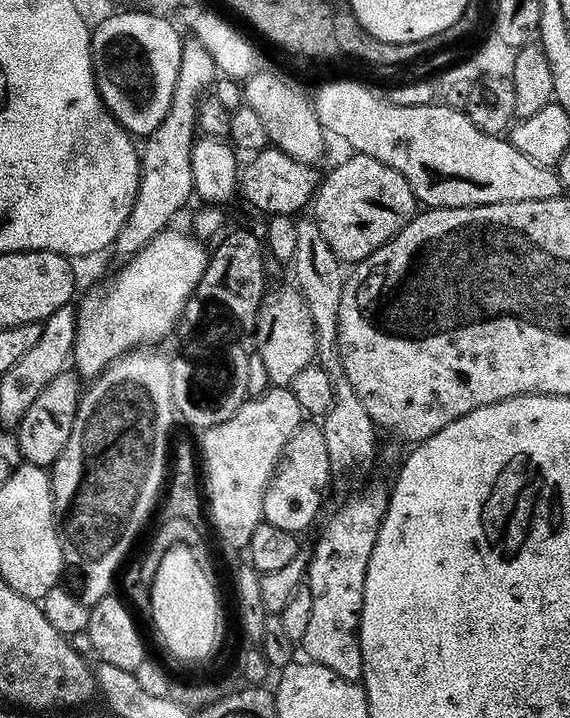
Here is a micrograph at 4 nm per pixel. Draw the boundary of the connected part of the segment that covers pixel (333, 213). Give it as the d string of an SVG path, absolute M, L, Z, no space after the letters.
M356 154L351 158L353 160L338 165L321 183L314 201L314 219L326 242L330 242L330 250L334 250L336 257L345 265L359 266L380 248L387 246L413 220L418 212L418 201L410 182L406 182L406 178L402 178L398 170L369 156Z

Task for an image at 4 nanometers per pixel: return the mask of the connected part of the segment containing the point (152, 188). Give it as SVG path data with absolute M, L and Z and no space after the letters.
M174 94L172 112L166 122L152 136L147 137L148 149L142 152L142 175L140 177L140 194L132 211L132 217L125 224L122 234L114 245L124 258L133 258L163 232L173 227L172 219L194 200L195 178L194 158L192 152L198 141L197 116L201 103L196 96L177 96Z

